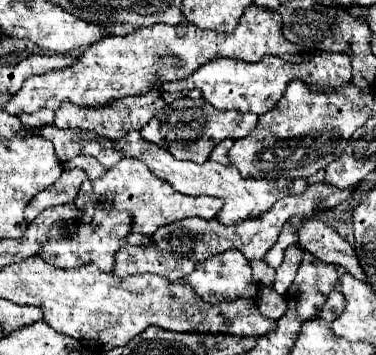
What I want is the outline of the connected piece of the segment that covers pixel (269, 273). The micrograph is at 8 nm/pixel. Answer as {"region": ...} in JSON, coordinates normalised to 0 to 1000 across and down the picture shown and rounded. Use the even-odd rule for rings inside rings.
{"region":[[[668,732],[673,755],[673,783],[678,794],[697,806],[723,808],[731,789],[731,755],[715,755],[705,732]]]}

